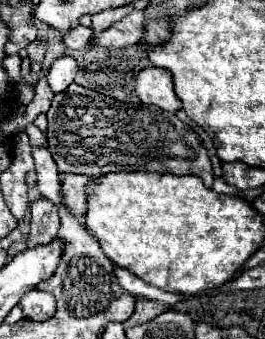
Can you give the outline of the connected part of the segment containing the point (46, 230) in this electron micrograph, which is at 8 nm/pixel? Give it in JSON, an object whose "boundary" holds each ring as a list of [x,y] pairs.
{"boundary":[[[45,197],[31,203],[31,233],[27,239],[27,247],[47,245],[57,237],[59,231],[59,211]]]}

